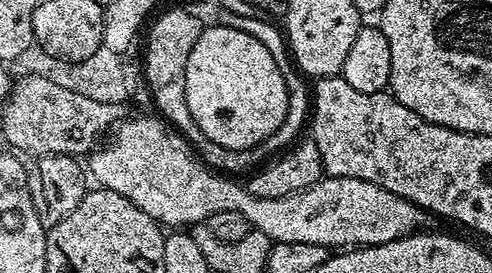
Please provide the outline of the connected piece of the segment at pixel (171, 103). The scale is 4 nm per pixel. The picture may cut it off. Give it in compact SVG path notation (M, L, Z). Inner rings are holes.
M260 16L260 40L262 40L262 44L266 44L266 48L270 48L270 56L274 56L274 64L278 64L278 68L282 72L282 80L286 80L286 88L288 89L286 120L269 138L262 140L253 150L227 150L214 144L214 140L210 140L210 136L206 136L206 132L202 132L202 128L198 128L198 124L194 124L194 116L190 116L190 108L186 108L186 102L180 102L180 90L160 90L160 103L155 107L195 147L205 166L228 176L240 176L243 170L255 171L261 164L267 163L273 156L279 155L285 148L291 147L301 137L300 129L303 126L305 129L310 118L309 83L306 81L305 75L298 69L281 27L279 30L277 27L279 25L273 24L271 21L264 26L268 20L267 17Z

